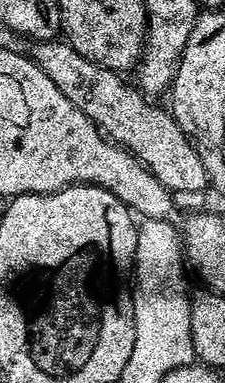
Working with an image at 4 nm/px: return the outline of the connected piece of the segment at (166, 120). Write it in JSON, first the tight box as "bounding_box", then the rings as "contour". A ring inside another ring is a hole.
{"bounding_box":[33,41,207,193],"contour":[[[38,41],[33,47],[34,64],[53,81],[56,89],[60,89],[60,93],[64,93],[64,97],[68,97],[68,101],[72,101],[72,105],[76,105],[76,109],[87,115],[113,142],[125,147],[131,155],[142,160],[146,170],[152,172],[156,181],[160,181],[160,185],[164,185],[171,193],[207,190],[206,170],[193,142],[182,132],[180,125],[165,106],[157,107],[156,104],[149,103],[146,100],[149,98],[137,86],[129,87],[122,80],[125,78],[119,72],[110,71],[106,67],[80,57],[80,53],[76,53],[76,49],[65,41]]]}

